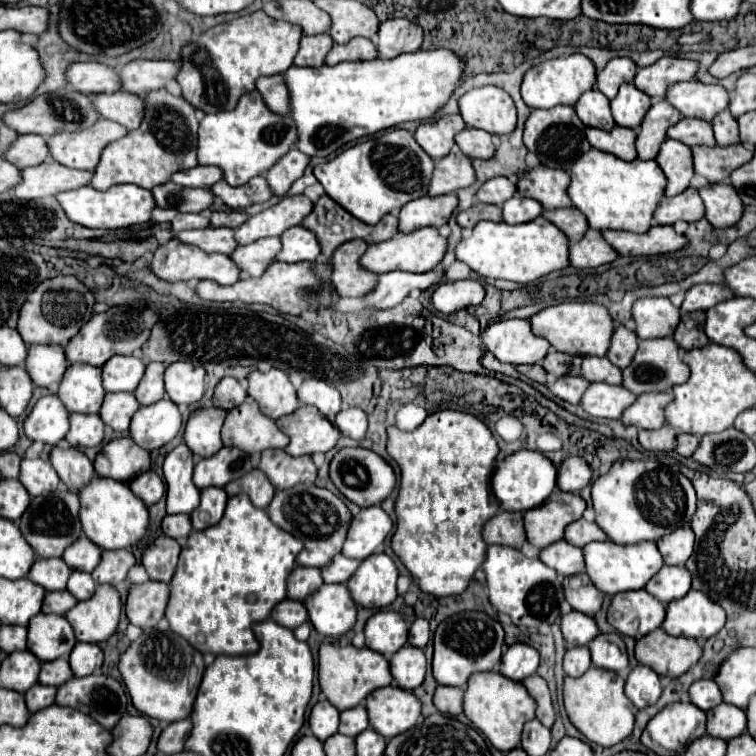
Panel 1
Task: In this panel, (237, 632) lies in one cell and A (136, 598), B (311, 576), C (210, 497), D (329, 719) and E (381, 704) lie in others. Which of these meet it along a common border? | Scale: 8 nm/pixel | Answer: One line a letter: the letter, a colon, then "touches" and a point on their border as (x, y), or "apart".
A: touches (167, 602)
B: touches (286, 581)
C: touches (217, 522)
D: apart
E: apart

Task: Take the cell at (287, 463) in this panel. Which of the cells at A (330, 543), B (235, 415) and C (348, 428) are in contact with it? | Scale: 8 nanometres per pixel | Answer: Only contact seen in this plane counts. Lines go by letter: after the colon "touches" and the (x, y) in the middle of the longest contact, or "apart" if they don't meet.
A: touches (294, 485)
B: touches (271, 448)
C: apart

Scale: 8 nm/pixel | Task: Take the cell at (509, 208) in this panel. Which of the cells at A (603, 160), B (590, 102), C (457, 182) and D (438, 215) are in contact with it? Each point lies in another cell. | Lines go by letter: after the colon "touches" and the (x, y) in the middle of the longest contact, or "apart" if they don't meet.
A: apart
B: apart
C: apart
D: apart

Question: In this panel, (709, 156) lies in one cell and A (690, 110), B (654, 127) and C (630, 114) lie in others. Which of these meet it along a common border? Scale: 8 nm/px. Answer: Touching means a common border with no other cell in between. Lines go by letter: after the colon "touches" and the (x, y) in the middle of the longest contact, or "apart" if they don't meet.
A: apart
B: apart
C: apart

